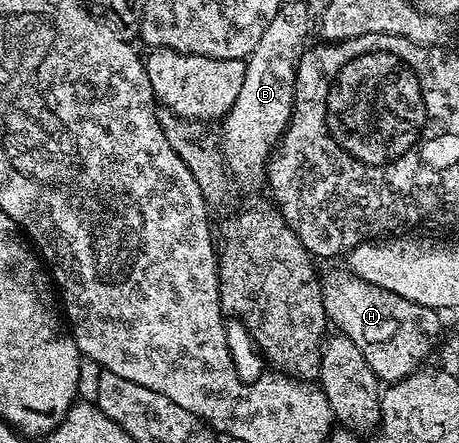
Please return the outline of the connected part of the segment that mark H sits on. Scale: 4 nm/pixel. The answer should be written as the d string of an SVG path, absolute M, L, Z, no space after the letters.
M348 269L325 275L322 278L321 294L326 320L332 326L334 324L342 336L355 343L355 347L359 348L363 359L366 359L367 365L371 367L372 373L383 383L390 385L416 372L416 369L422 366L420 364L423 359L432 351L433 347L438 345L443 335L442 314L438 310L423 307L419 303L412 303L411 300L404 299L395 292L359 279Z

